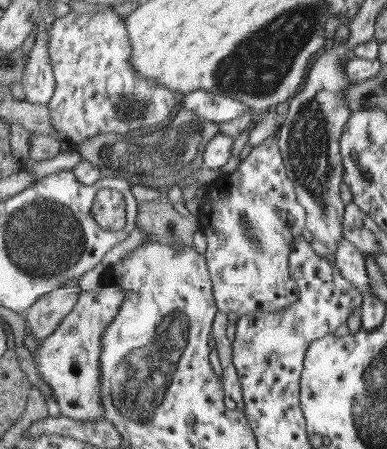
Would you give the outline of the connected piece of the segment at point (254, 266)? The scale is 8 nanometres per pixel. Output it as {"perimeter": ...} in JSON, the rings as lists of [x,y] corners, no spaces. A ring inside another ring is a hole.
{"perimeter":[[[277,135],[253,148],[231,174],[221,173],[209,184],[205,203],[195,219],[200,223],[200,231],[206,235],[205,255],[220,312],[236,313],[239,318],[258,312],[280,312],[294,306],[300,298],[298,283],[290,275],[290,254],[295,239],[307,229],[307,211],[297,198],[295,186],[284,165]]]}

